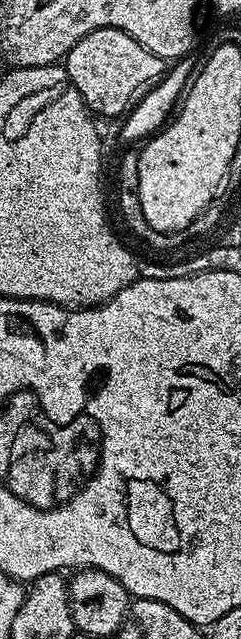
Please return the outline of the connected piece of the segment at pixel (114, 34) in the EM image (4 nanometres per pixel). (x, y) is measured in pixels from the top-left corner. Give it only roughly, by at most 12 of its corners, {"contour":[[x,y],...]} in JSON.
{"contour":[[116,28],[93,30],[65,67],[99,118],[122,117],[165,62]]}

